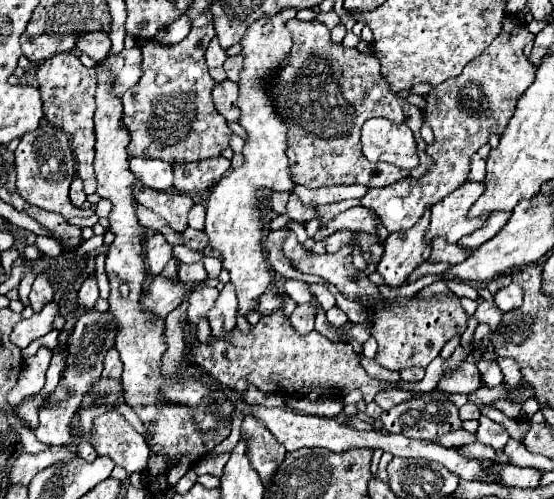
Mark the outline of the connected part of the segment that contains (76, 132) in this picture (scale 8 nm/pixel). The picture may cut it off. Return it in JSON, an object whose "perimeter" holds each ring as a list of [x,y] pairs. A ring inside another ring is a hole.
{"perimeter":[[[56,54],[48,58],[38,70],[38,88],[44,102],[44,118],[50,126],[62,128],[74,150],[78,162],[78,174],[84,182],[84,192],[96,192],[96,174],[92,168],[94,162],[94,94],[96,94],[96,68],[84,68],[76,54]]]}

